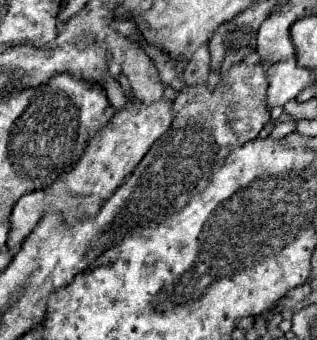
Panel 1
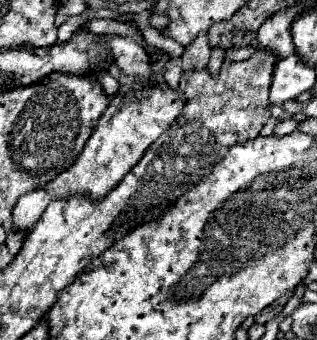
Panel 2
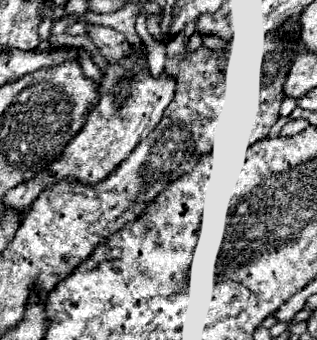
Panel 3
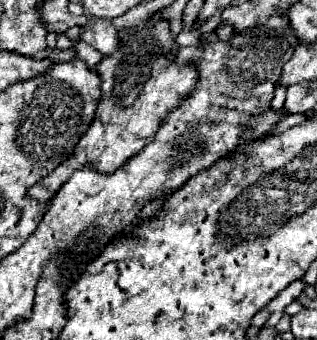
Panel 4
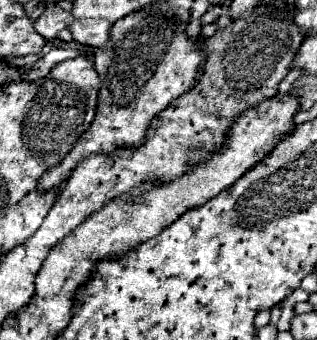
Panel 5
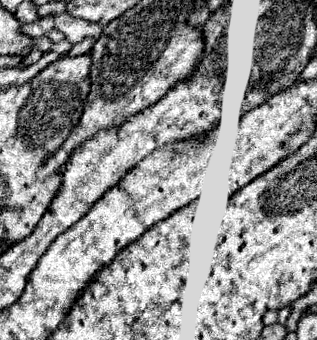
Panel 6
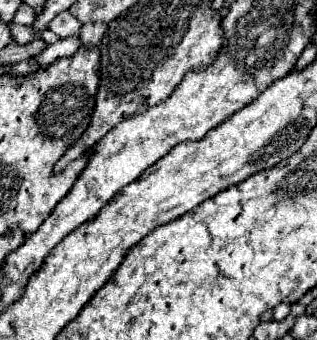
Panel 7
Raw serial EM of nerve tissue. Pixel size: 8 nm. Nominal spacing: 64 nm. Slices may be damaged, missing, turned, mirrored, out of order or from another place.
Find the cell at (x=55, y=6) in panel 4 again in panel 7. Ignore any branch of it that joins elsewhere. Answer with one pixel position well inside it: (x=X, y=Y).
(x=22, y=34)

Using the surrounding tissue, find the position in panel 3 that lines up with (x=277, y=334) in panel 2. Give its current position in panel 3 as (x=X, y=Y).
(x=294, y=336)

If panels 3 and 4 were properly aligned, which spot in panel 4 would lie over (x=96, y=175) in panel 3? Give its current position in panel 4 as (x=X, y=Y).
(x=106, y=176)

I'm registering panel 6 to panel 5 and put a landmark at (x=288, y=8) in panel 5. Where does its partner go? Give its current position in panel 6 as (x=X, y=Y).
(x=300, y=10)

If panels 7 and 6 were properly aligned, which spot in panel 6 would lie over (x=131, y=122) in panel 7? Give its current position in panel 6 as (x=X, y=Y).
(x=119, y=120)

